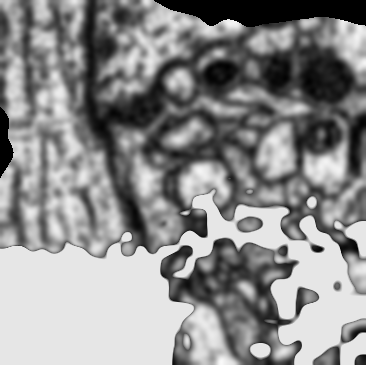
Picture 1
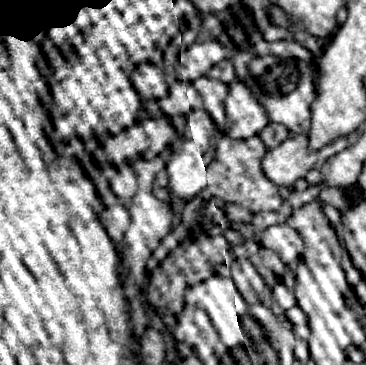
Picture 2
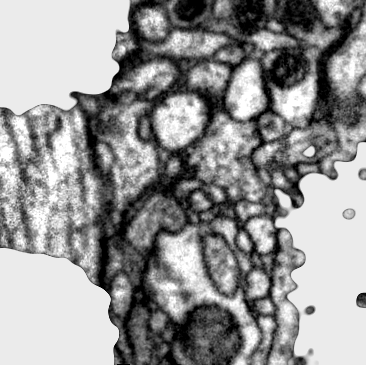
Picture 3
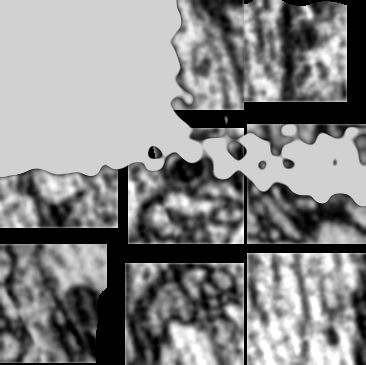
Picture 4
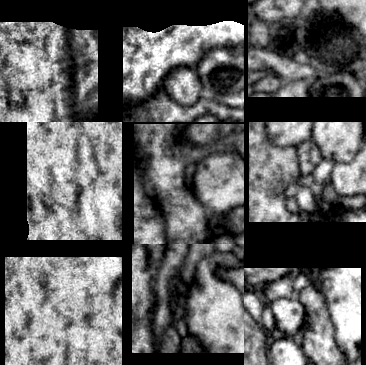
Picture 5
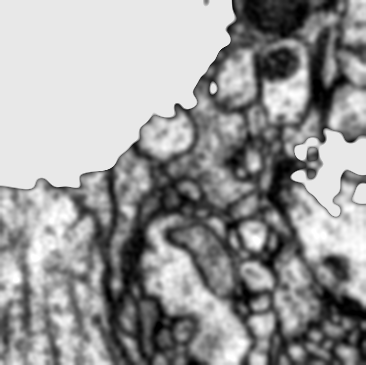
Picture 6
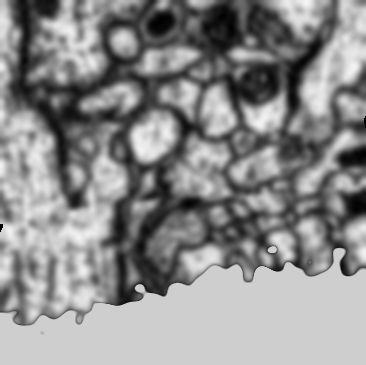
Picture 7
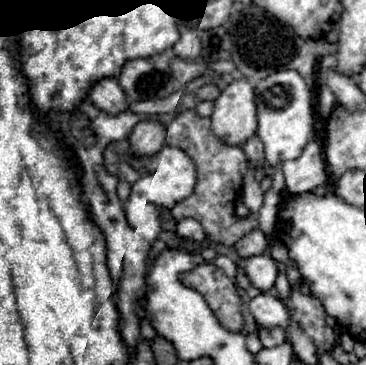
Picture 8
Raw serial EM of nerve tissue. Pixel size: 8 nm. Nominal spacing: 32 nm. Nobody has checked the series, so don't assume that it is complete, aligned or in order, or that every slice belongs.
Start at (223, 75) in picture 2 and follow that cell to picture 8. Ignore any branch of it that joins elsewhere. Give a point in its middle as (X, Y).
(209, 91)

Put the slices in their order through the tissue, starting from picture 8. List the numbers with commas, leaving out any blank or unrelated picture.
8, 6, 5, 1, 4, 3, 7, 2

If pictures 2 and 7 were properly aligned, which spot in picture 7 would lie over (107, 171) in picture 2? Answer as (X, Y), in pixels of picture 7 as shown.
(70, 128)

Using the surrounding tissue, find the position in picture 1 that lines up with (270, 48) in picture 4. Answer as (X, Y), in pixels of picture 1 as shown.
(70, 57)

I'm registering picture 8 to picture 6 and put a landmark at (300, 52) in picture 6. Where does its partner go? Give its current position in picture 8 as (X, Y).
(294, 86)

